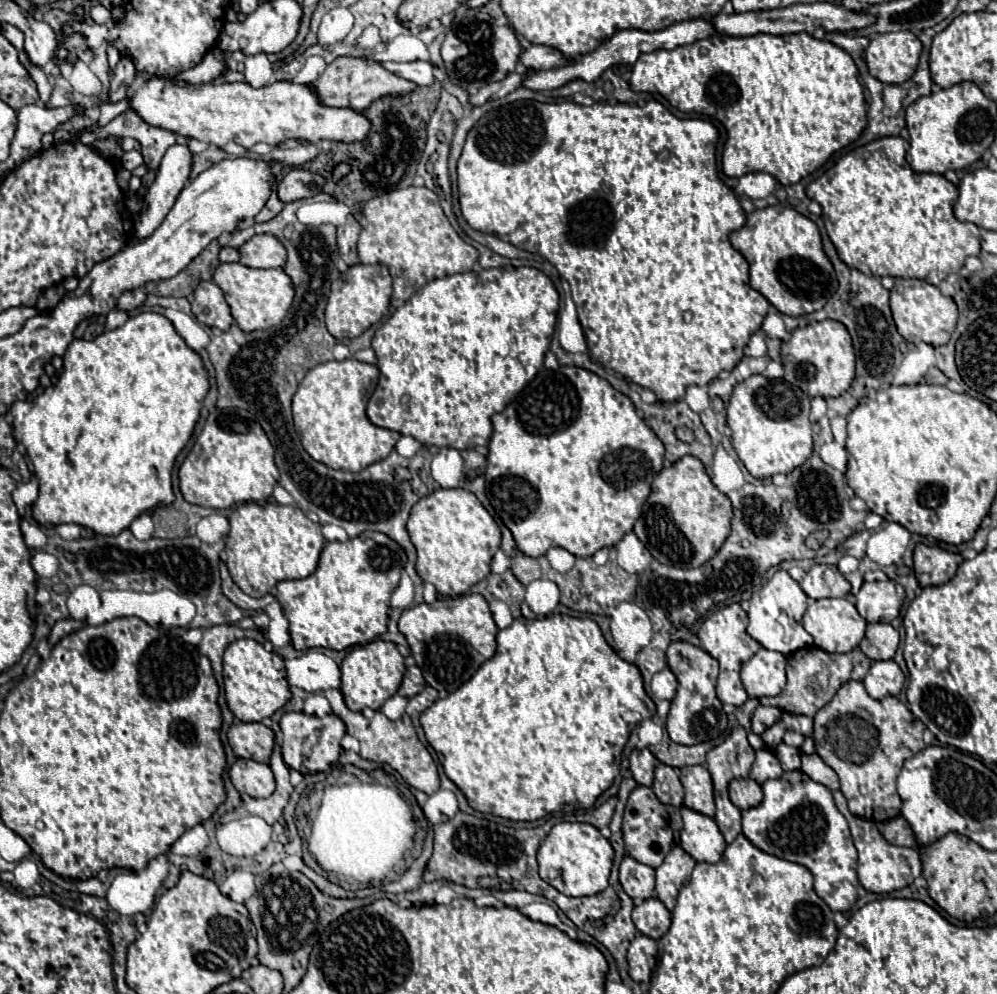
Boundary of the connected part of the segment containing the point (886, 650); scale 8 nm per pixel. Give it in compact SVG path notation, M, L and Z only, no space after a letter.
M869 623L867 633L859 643L859 647L873 661L893 659L899 647L899 633L889 623L875 623L875 625Z

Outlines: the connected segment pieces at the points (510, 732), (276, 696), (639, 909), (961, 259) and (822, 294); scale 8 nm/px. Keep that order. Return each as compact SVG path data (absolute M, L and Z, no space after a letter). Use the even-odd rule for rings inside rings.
M553 613L553 615L541 617L541 619L517 617L511 627L501 629L497 633L495 655L489 661L485 661L465 685L461 685L457 691L449 693L445 699L437 699L429 709L425 709L421 713L421 727L425 731L429 745L435 749L435 753L441 761L445 775L465 793L465 797L473 809L477 809L481 813L493 813L493 815L499 815L499 817L511 819L511 821L537 821L537 819L545 817L547 813L559 811L563 805L569 805L569 803L579 803L581 807L591 807L595 803L595 799L613 785L613 779L619 773L621 751L629 739L631 727L637 725L635 721L629 723L625 719L627 713L635 713L641 719L651 719L655 715L655 705L653 705L651 697L645 693L641 671L633 663L623 661L609 647L609 643L601 635L599 625L593 619L587 619L587 617L581 619L581 617Z
M237 639L225 649L223 677L227 705L233 711L233 715L241 721L263 721L291 699L285 661L277 653L267 651L261 643L253 639Z
M651 897L635 905L633 923L643 935L651 939L659 939L667 933L671 925L671 913L657 897Z
M901 137L871 141L865 147L847 153L829 171L815 179L807 187L807 197L823 207L823 221L829 239L849 267L875 277L917 277L931 285L939 285L939 281L959 273L969 255L981 253L981 235L977 225L963 223L953 215L953 203L959 195L957 187L943 175L915 173L905 159L907 149L909 143Z
M791 207L755 209L747 223L731 233L729 241L751 265L749 285L783 315L809 315L821 309L837 291L837 275L821 247L817 225Z

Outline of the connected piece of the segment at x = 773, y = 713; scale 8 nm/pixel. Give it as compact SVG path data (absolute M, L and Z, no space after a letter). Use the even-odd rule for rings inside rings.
M759 705L759 707L755 709L753 719L751 719L753 733L763 735L763 731L765 731L765 729L769 729L775 721L779 721L779 719L781 719L781 715L783 715L783 711L781 711L781 709L777 709L777 707L763 707L763 705Z

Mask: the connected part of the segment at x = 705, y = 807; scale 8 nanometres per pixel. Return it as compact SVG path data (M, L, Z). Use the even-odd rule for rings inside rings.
M693 765L683 767L679 773L679 779L685 787L685 801L683 805L699 811L703 815L713 817L715 815L715 801L713 801L713 783L707 767Z

